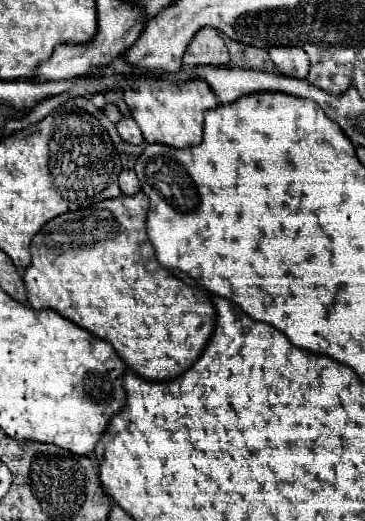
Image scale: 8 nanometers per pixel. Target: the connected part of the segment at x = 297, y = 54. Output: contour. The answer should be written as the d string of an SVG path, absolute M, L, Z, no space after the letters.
M272 47L270 59L276 63L282 75L306 79L310 71L310 59L302 47Z

